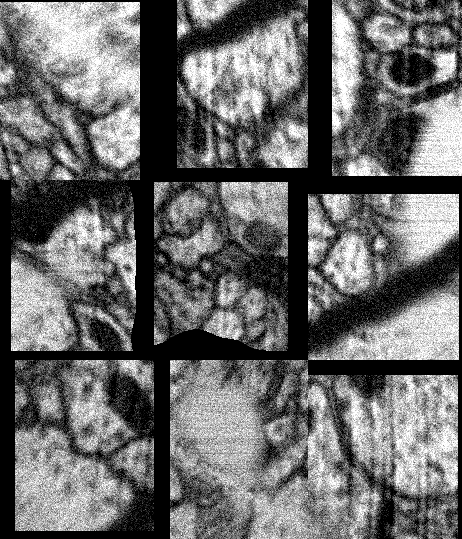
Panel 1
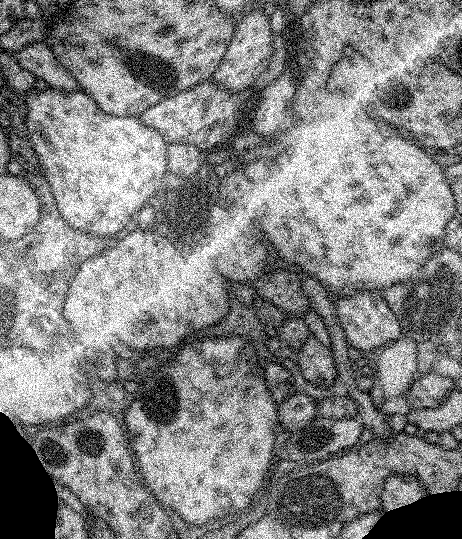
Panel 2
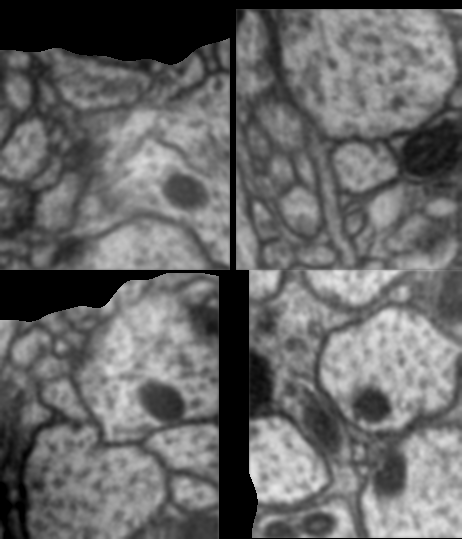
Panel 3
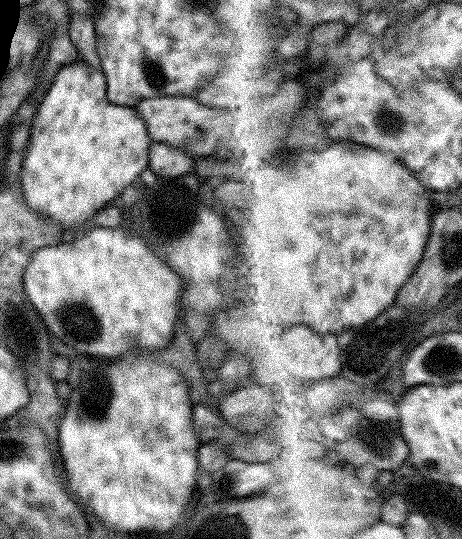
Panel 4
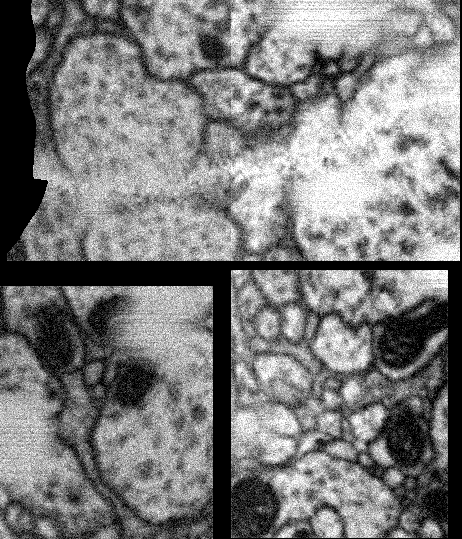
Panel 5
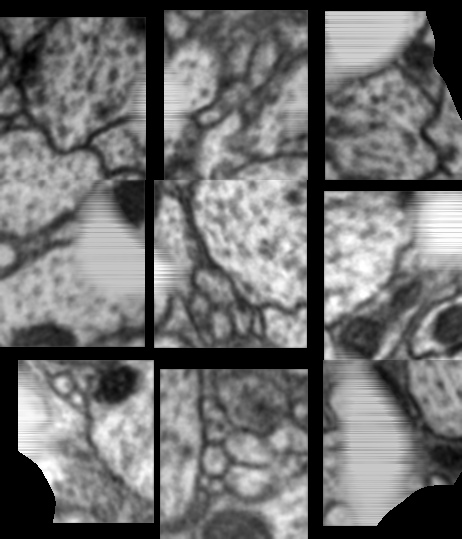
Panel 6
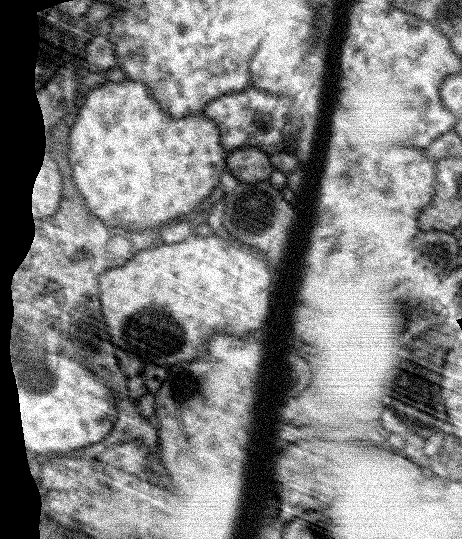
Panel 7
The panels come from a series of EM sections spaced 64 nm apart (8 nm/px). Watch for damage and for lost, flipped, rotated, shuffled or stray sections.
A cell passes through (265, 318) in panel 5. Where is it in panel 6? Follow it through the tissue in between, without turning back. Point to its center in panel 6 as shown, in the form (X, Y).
(221, 326)

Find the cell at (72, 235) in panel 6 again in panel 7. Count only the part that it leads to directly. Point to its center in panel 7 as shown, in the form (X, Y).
(172, 233)

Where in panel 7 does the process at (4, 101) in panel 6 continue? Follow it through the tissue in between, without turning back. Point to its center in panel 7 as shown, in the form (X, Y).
(101, 56)

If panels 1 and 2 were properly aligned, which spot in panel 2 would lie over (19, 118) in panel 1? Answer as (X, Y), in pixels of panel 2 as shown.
(277, 295)

